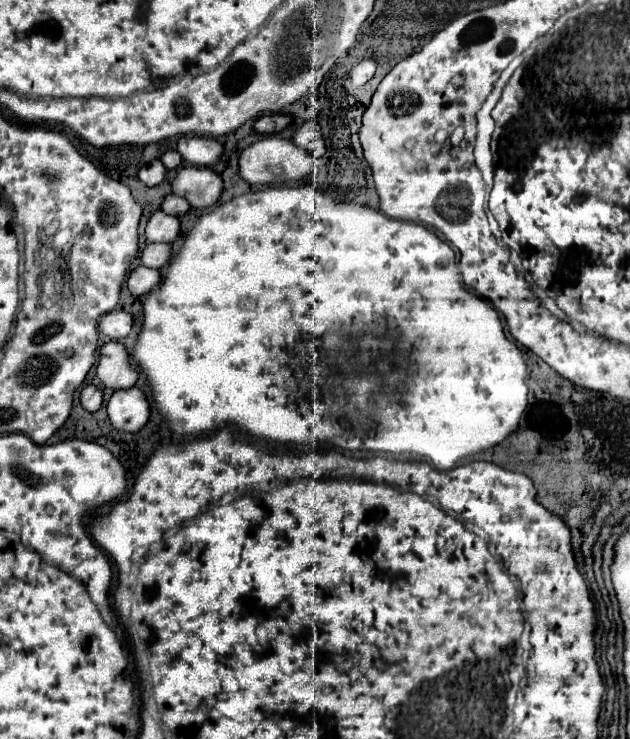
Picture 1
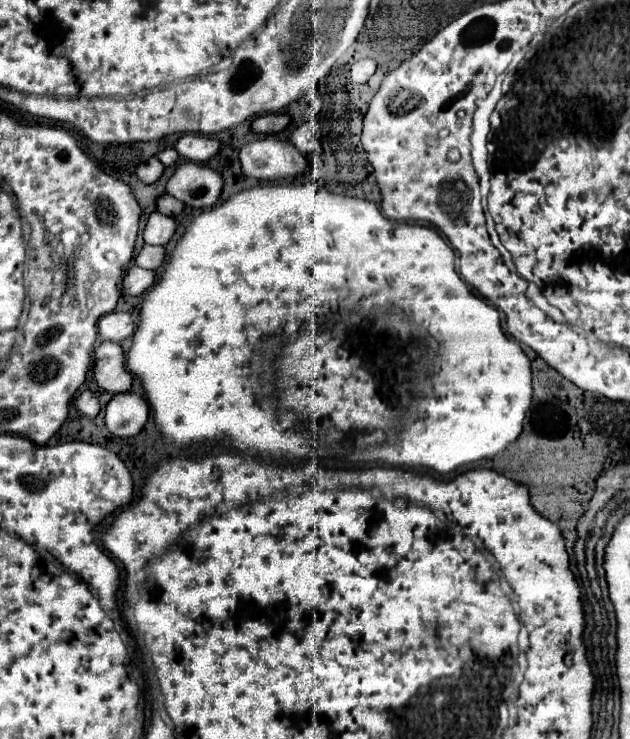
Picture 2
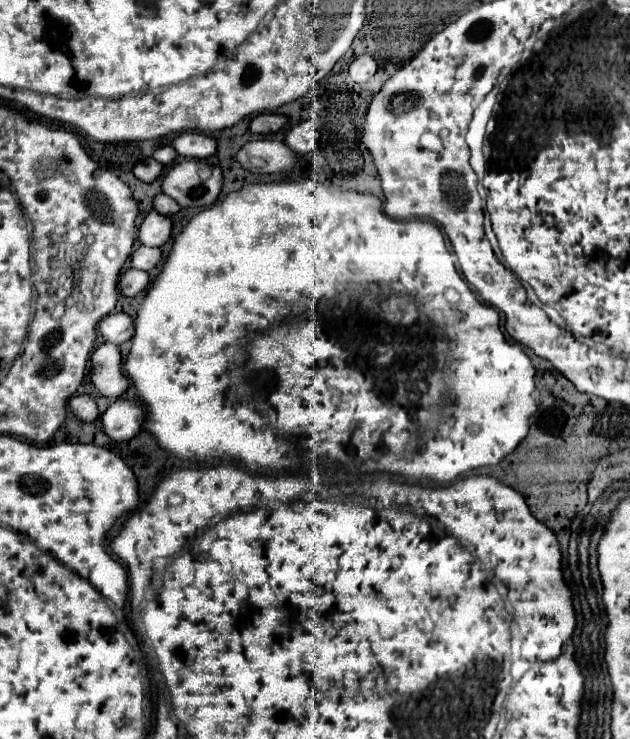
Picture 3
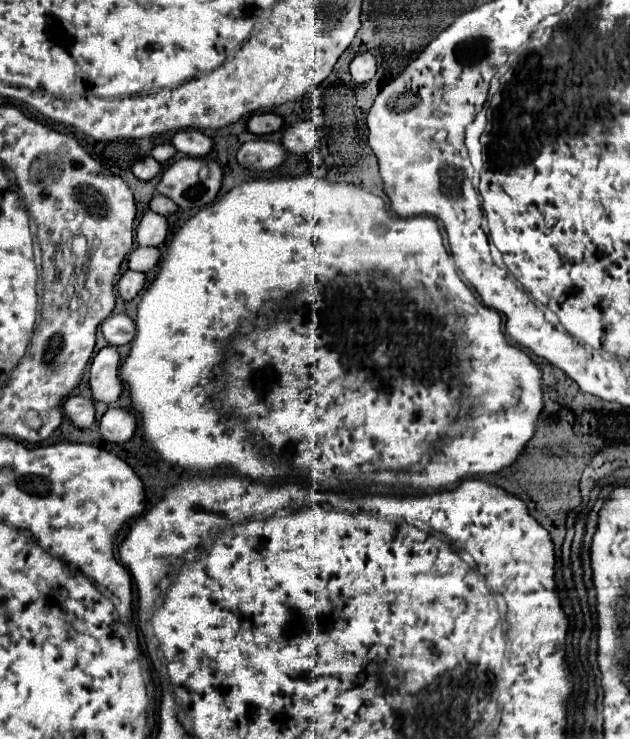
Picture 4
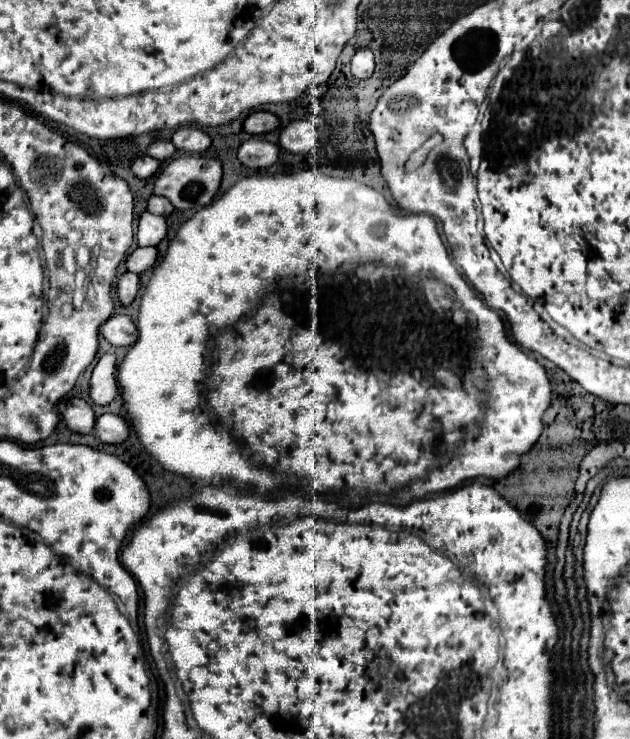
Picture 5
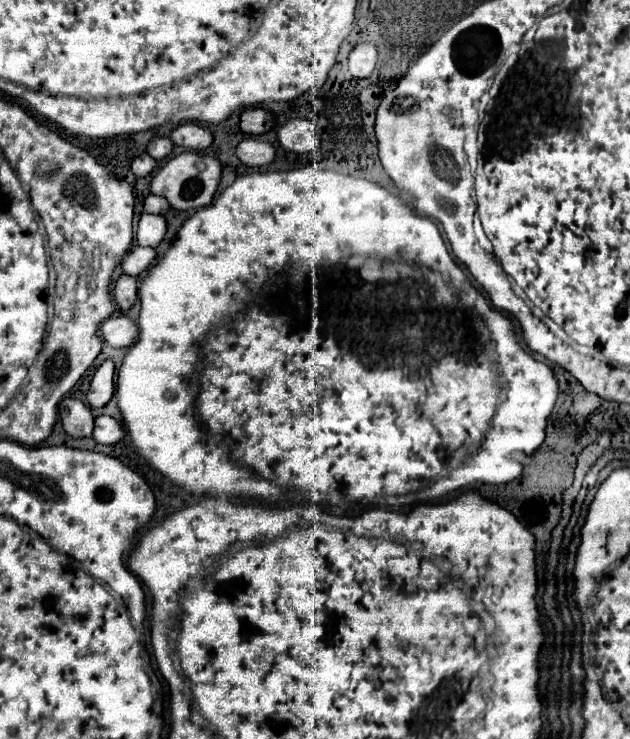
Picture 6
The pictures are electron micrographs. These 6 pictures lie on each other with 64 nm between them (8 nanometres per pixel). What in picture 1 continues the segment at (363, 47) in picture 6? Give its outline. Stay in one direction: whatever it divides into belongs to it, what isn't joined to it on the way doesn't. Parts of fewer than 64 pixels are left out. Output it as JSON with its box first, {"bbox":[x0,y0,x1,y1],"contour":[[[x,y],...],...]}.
{"bbox":[350,60,376,86],"contour":[[[362,60],[362,62],[358,62],[352,68],[352,72],[350,72],[350,78],[352,78],[354,86],[364,86],[374,76],[374,70],[376,70],[376,62],[374,60]]]}

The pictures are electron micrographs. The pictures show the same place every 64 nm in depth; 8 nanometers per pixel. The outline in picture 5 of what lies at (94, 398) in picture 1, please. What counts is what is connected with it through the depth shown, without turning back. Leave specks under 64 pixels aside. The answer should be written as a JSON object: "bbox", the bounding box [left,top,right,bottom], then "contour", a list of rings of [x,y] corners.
{"bbox":[60,398,96,434],"contour":[[[68,398],[68,400],[62,400],[60,406],[60,416],[64,418],[66,426],[76,432],[76,434],[88,434],[92,428],[94,428],[94,422],[96,422],[96,416],[90,408],[88,402],[84,402],[82,398]]]}

